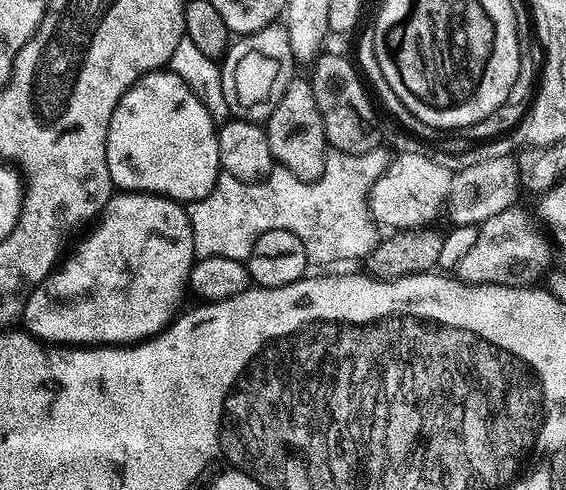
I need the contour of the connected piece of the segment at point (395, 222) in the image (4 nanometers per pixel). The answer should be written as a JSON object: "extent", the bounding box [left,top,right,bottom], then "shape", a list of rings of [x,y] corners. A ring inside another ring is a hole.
{"extent":[367,151,452,229],"shape":[[[403,151],[392,158],[391,164],[377,177],[367,198],[371,206],[371,218],[376,224],[387,226],[387,229],[405,227],[426,227],[434,224],[439,210],[448,206],[451,197],[452,171],[445,165],[437,165],[430,154],[422,155],[419,151]]]}

